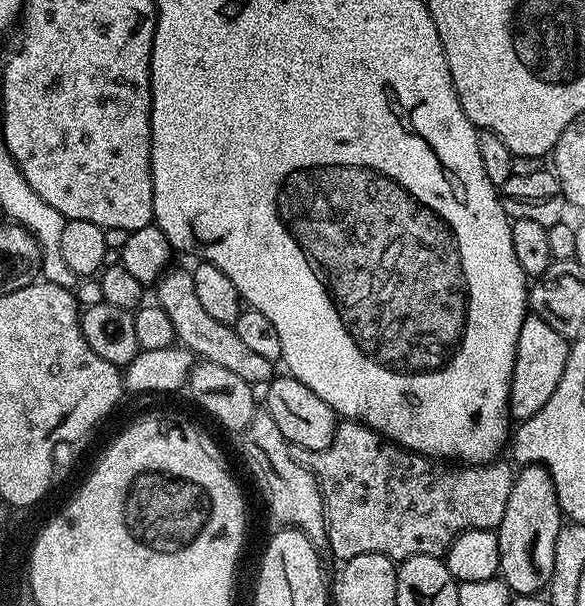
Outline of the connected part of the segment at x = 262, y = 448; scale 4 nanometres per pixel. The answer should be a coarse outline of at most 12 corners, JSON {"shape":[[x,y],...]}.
{"shape":[[254,411],[240,440],[270,514],[316,548],[329,538],[317,477],[275,418]]}

